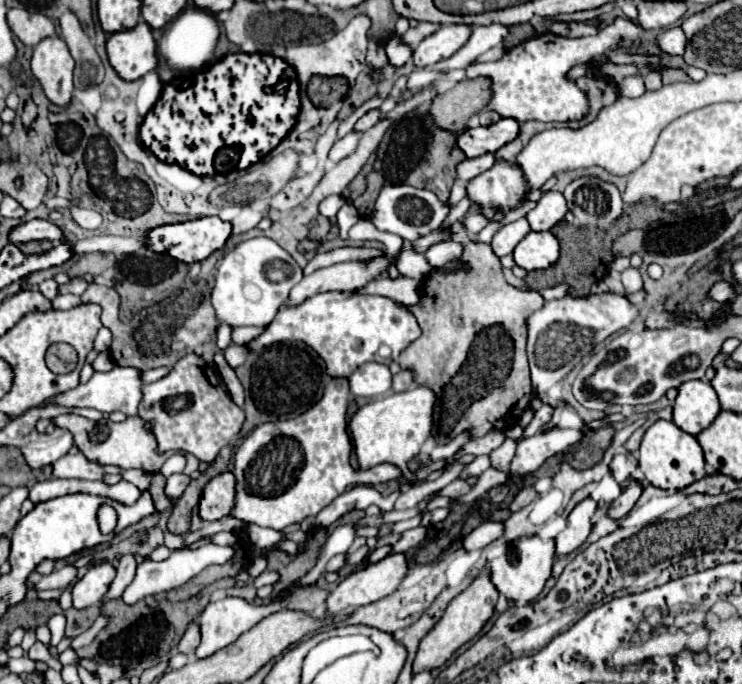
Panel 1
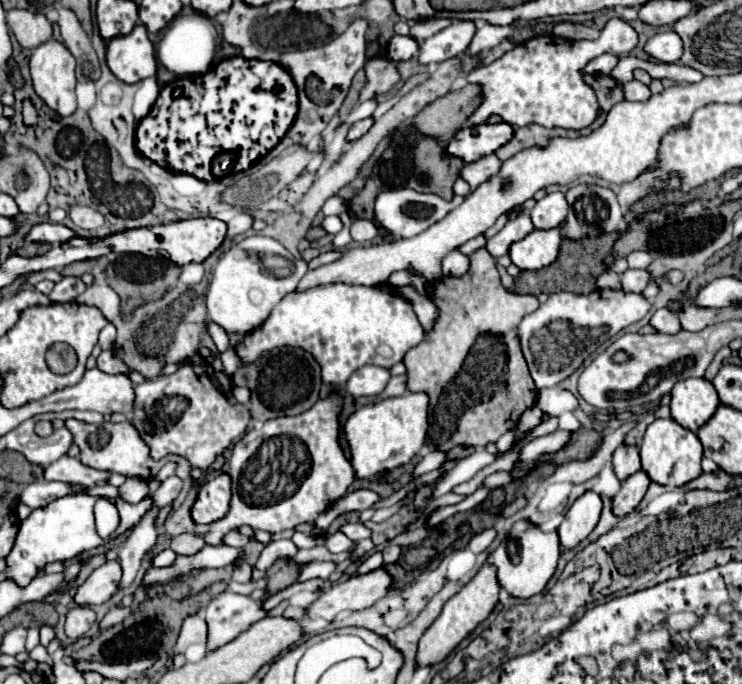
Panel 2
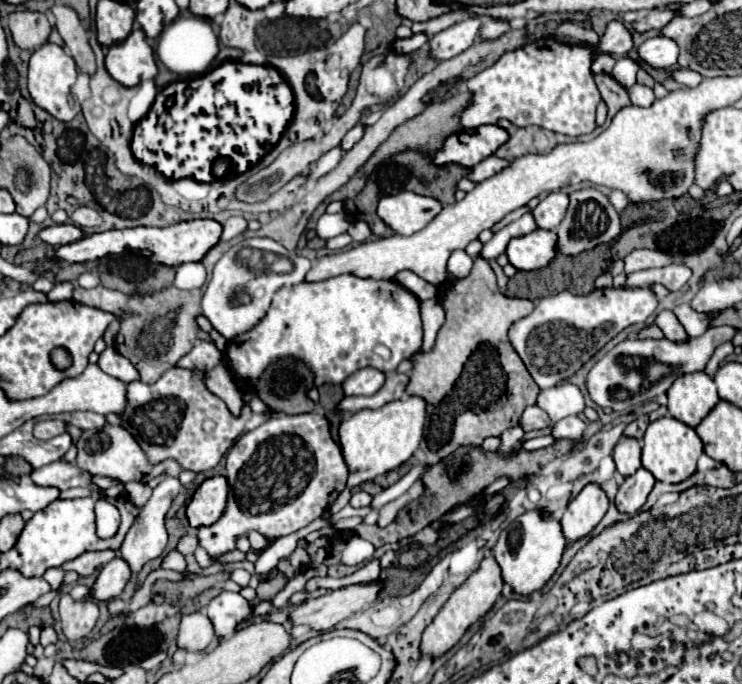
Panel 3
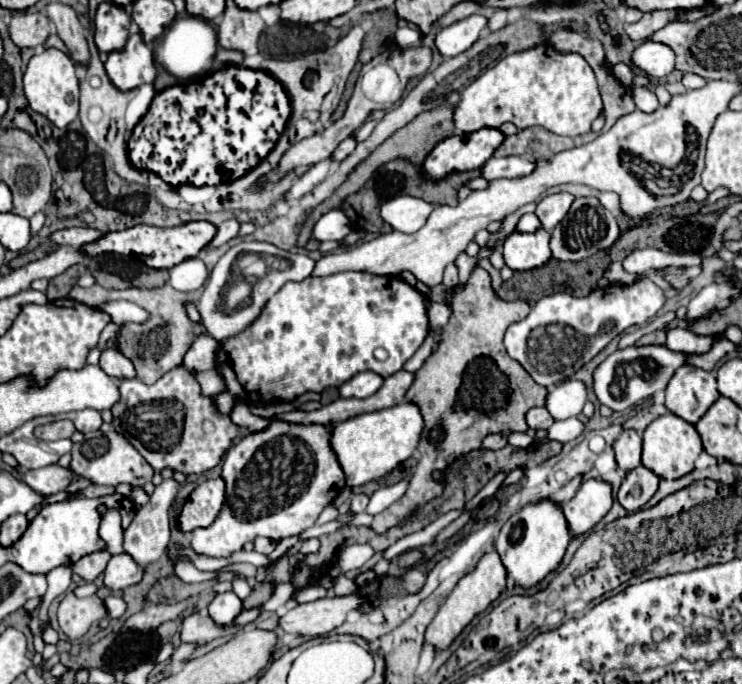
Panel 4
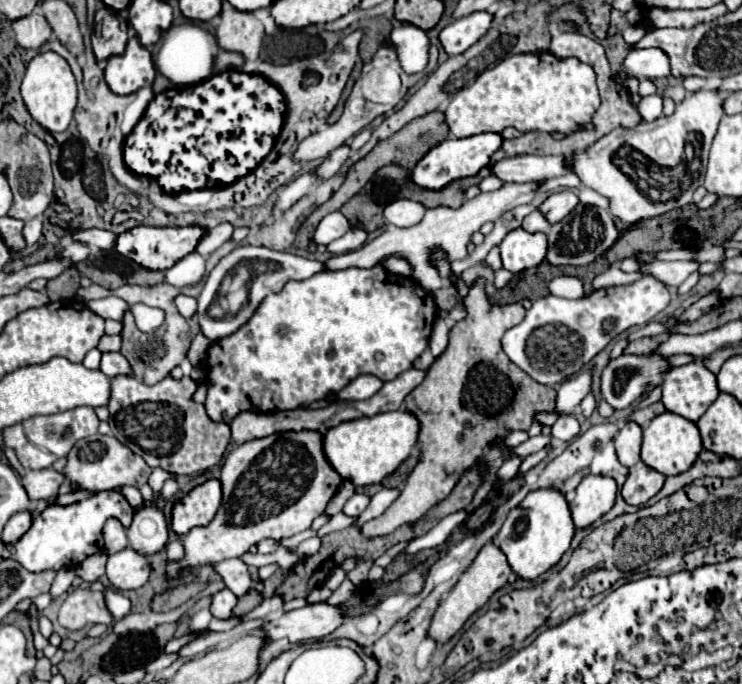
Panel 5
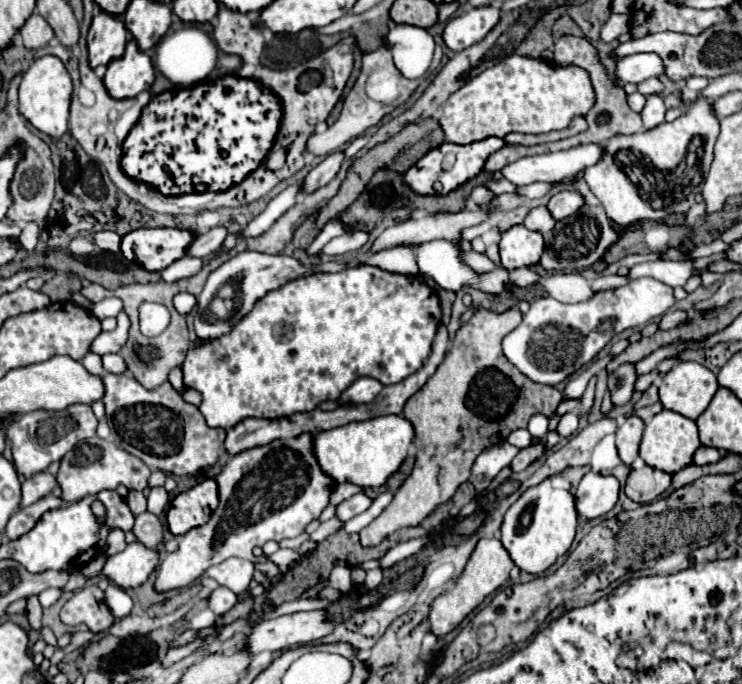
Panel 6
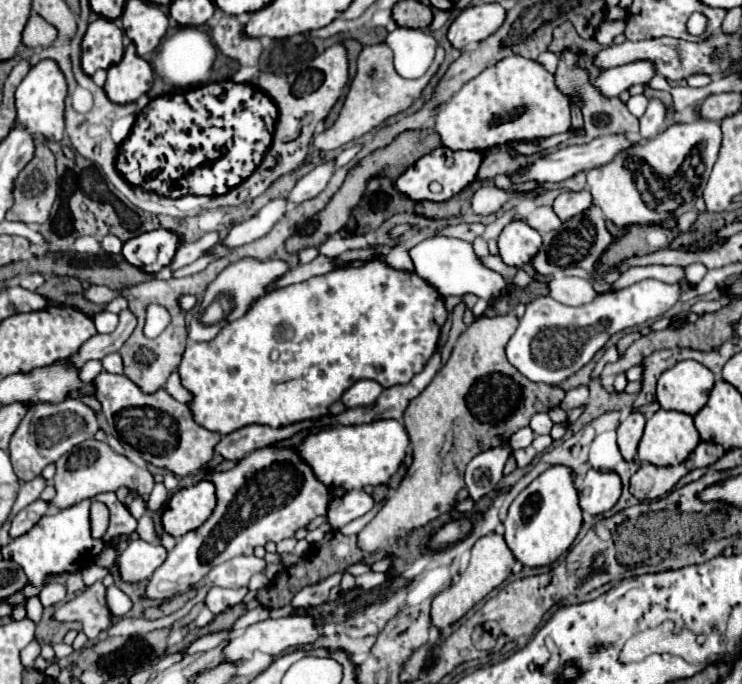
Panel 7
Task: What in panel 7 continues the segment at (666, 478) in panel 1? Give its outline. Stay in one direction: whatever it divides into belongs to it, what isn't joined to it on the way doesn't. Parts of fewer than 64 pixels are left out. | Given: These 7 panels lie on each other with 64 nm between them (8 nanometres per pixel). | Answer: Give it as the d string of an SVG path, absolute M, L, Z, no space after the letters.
M660 408L646 422L646 430L644 430L644 436L638 446L638 458L648 464L654 464L654 466L676 466L688 458L688 454L696 448L696 444L700 444L700 436L694 426L694 418L688 414L682 414L682 412L672 412L672 410Z

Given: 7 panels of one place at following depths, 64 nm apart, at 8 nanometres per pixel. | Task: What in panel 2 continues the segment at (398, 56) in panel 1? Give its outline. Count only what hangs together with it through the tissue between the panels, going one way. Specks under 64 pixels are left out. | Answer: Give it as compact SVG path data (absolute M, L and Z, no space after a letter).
M394 36L386 48L386 56L390 60L396 60L396 64L410 60L416 52L418 52L418 42L410 36Z

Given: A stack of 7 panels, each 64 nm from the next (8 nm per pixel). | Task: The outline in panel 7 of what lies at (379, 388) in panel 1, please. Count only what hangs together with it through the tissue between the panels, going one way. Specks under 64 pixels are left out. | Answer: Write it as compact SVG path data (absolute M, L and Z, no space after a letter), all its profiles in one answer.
M358 380L354 382L342 396L342 402L346 408L356 406L370 406L380 396L382 386L376 380Z

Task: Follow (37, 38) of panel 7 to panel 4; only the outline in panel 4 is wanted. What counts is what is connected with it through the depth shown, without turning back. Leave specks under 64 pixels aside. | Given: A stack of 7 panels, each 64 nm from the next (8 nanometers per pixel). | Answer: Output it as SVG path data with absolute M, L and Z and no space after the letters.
M18 12L10 20L12 42L20 48L38 48L46 42L50 24L44 12Z

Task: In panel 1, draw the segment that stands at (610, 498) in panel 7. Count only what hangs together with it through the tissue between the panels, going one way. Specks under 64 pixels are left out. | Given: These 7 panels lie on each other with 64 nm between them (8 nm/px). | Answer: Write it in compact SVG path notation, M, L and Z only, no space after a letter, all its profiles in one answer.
M586 498L570 512L568 526L556 536L556 556L566 556L586 542L592 528L590 518L596 512L596 506L598 504L592 498Z

